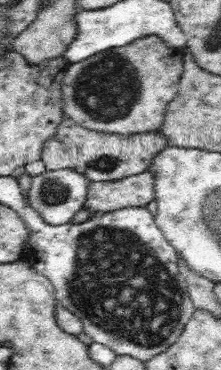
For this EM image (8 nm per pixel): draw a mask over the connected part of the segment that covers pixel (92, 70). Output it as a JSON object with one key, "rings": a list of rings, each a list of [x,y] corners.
{"rings":[[[154,37],[141,38],[129,47],[101,51],[89,59],[73,62],[63,83],[63,107],[75,125],[91,131],[115,135],[133,135],[161,130],[171,101],[179,95],[183,50],[165,47]]]}

